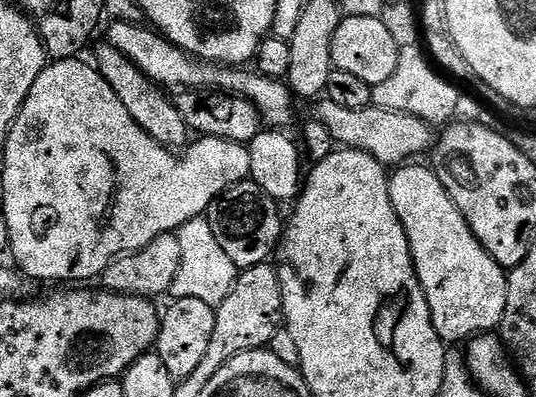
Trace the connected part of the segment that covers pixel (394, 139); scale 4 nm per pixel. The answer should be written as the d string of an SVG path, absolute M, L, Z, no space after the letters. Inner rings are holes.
M323 97L317 106L317 121L322 122L324 127L328 128L339 147L364 152L387 168L409 163L411 160L417 159L414 158L417 154L422 154L425 150L427 153L431 149L432 126L414 115L381 110L380 107L373 104L359 110L343 108L328 97Z

